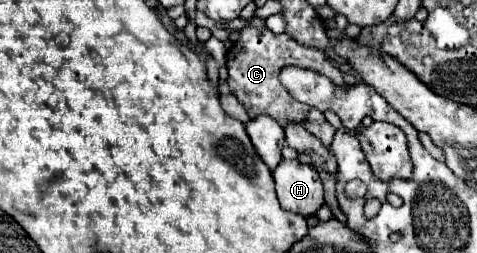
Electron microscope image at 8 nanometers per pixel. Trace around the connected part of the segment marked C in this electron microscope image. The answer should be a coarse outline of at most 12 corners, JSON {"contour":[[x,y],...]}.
{"contour":[[267,26],[227,52],[229,86],[251,118],[303,124],[325,146],[335,128],[279,82],[301,66],[345,84],[325,52]]}

